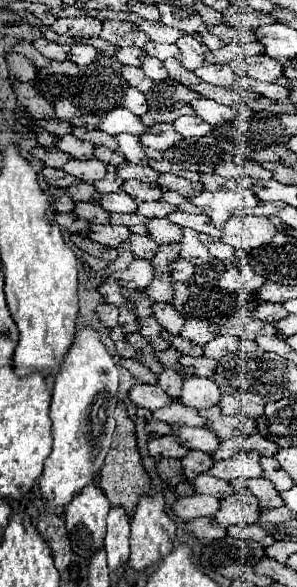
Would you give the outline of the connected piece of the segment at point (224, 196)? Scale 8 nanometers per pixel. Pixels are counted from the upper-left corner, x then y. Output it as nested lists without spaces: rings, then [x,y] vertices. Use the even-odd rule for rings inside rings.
[[[215,190],[201,192],[191,198],[191,202],[209,216],[211,224],[221,228],[233,214],[235,208],[253,208],[259,204],[257,196],[247,190]]]

